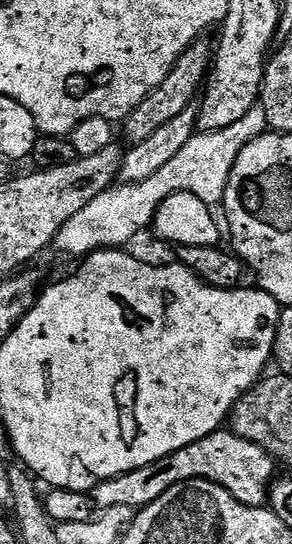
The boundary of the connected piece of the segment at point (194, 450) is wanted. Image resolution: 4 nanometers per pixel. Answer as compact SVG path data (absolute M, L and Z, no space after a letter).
M221 429L150 465L142 465L113 479L99 480L89 495L80 491L81 489L53 490L50 518L53 524L69 523L86 521L97 511L104 511L108 507L139 509L152 503L166 489L170 489L170 485L178 485L191 479L205 479L207 483L226 489L226 493L230 493L230 497L234 497L239 503L248 507L259 507L265 502L266 490L274 477L272 467L274 468L274 460L261 447L232 434L229 430Z

